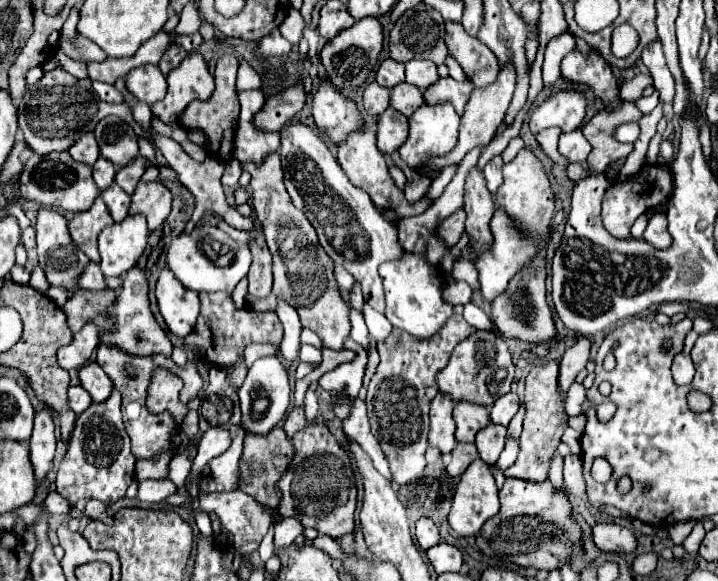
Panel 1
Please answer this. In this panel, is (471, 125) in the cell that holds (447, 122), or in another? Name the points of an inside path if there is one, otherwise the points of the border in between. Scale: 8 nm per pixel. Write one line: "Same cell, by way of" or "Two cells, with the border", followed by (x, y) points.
Two cells, with the border (425, 168), (428, 160), (434, 158), (434, 155), (447, 154), (456, 146), (459, 138), (461, 115)

